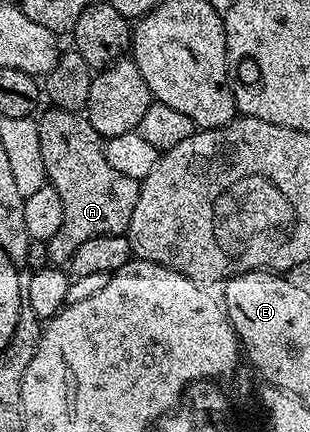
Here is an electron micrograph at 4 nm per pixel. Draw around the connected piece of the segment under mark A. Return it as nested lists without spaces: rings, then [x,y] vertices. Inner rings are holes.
[[[47,108],[41,114],[37,118],[41,160],[45,164],[47,182],[57,188],[57,196],[61,196],[61,204],[65,204],[65,220],[61,220],[61,229],[46,242],[47,260],[50,265],[63,268],[85,240],[126,231],[133,208],[137,208],[139,182],[129,176],[121,176],[121,172],[109,165],[103,151],[104,139],[99,137],[91,121],[82,113]]]

